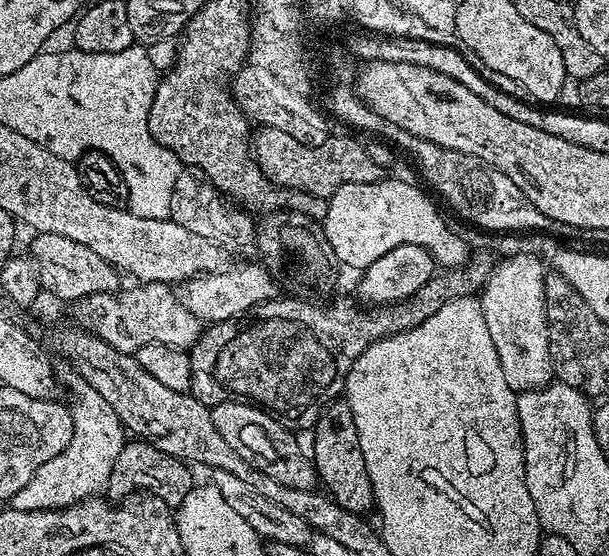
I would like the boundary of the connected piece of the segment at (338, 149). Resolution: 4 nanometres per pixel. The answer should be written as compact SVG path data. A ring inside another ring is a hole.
M259 126L253 134L253 153L261 172L277 187L284 190L300 190L312 198L330 199L341 184L373 184L384 177L384 167L373 164L367 155L367 147L351 138L330 136L321 144L301 144L278 128Z

